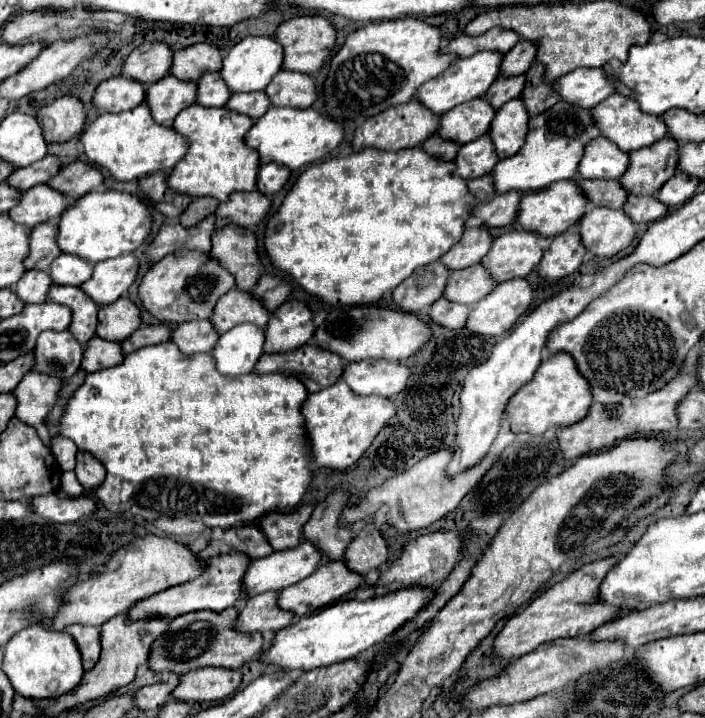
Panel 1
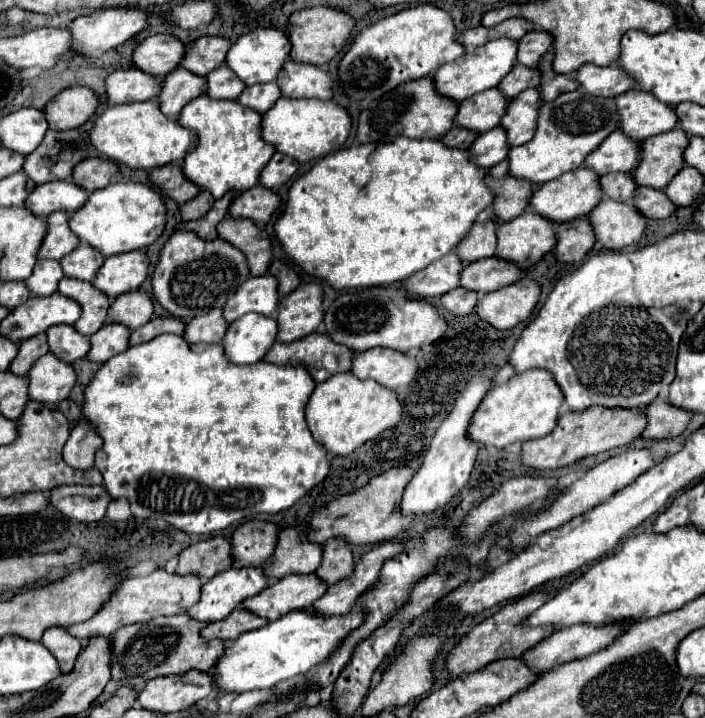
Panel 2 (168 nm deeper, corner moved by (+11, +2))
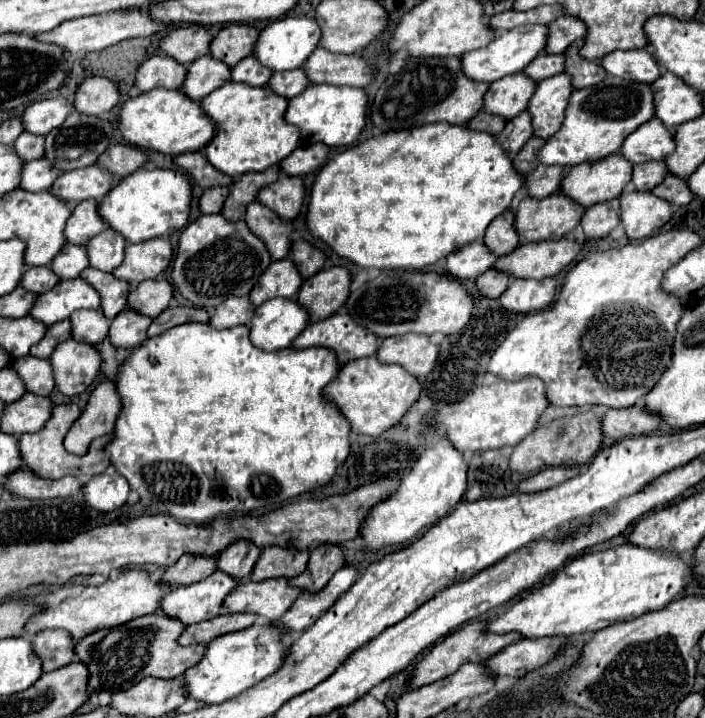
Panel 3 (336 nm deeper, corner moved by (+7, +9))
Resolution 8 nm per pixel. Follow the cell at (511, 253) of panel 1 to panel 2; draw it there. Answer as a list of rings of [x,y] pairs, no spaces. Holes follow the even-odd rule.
[[[527,210],[497,228],[497,254],[519,262],[521,268],[537,264],[557,246],[555,222]]]

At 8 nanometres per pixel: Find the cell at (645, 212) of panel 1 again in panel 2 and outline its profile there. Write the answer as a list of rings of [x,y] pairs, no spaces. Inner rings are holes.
[[[639,186],[633,200],[635,200],[635,206],[647,218],[669,218],[677,208],[663,190],[655,190],[647,186]]]

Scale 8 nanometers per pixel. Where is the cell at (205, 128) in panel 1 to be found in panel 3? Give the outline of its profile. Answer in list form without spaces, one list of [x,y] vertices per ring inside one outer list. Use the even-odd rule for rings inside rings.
[[[225,83],[203,97],[201,107],[217,125],[217,135],[203,149],[203,155],[217,167],[217,171],[229,177],[239,177],[249,171],[265,171],[299,147],[299,129],[283,119],[287,101],[269,89],[249,87],[245,83]]]

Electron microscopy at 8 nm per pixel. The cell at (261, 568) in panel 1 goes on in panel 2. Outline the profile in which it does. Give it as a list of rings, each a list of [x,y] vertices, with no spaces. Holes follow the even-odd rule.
[[[263,568],[227,570],[201,586],[201,600],[185,614],[199,622],[217,622],[229,616],[243,600],[259,594],[269,580]]]

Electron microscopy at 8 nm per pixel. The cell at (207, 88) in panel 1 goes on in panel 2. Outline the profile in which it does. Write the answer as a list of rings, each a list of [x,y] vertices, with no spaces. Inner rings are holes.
[[[221,66],[213,72],[209,72],[207,82],[209,82],[207,96],[215,98],[215,100],[237,100],[241,96],[241,92],[247,88],[237,78],[237,74],[233,74],[233,70],[229,70],[229,66]]]

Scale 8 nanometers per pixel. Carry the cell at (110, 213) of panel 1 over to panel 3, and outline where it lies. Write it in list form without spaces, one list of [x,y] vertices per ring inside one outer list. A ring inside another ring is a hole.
[[[137,169],[129,177],[123,177],[99,203],[101,219],[119,235],[125,237],[127,243],[141,243],[147,239],[169,237],[171,233],[183,229],[189,217],[189,203],[191,203],[191,183],[189,179],[177,169]]]

